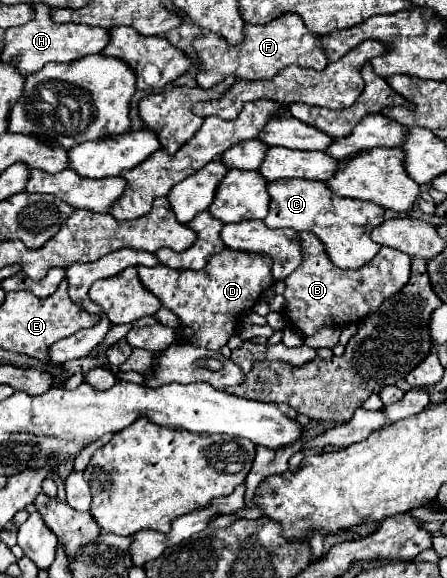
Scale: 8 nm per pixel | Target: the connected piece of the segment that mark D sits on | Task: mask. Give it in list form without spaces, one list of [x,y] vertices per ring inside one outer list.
[[[237,249],[221,251],[201,271],[169,269],[165,265],[141,267],[139,279],[161,299],[163,307],[171,309],[179,317],[183,337],[189,343],[213,351],[219,351],[227,343],[227,339],[235,333],[239,315],[249,311],[257,303],[261,293],[273,283],[271,261],[267,255]]]

